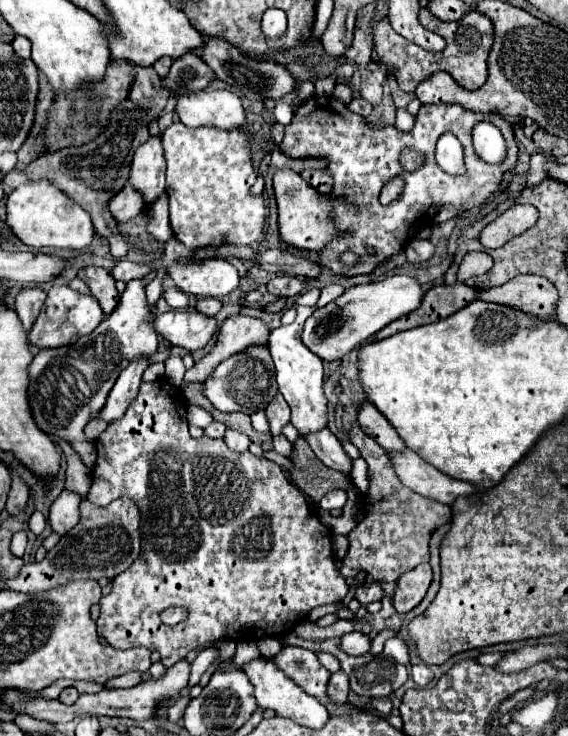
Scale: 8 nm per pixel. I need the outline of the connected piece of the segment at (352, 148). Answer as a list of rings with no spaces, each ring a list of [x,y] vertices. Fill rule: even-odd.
[[[313,95],[307,101],[299,105],[295,111],[291,123],[285,127],[285,137],[281,143],[269,139],[261,139],[259,147],[261,151],[281,151],[289,157],[315,157],[327,161],[327,171],[333,179],[333,187],[327,193],[327,199],[331,201],[331,221],[337,229],[335,237],[327,243],[327,247],[319,253],[319,265],[329,269],[331,273],[355,277],[363,273],[373,273],[377,265],[387,261],[389,257],[397,255],[409,239],[415,239],[419,231],[427,229],[441,207],[451,205],[461,213],[471,211],[475,207],[481,207],[501,185],[501,179],[507,171],[511,171],[517,163],[517,145],[513,139],[513,127],[499,115],[483,115],[463,109],[461,105],[421,105],[415,127],[411,133],[399,133],[391,125],[383,127],[369,127],[361,117],[355,117],[357,113],[349,111],[345,103],[341,103],[335,97],[327,95]],[[327,115],[329,115],[329,129],[327,129]],[[489,121],[503,133],[507,141],[507,157],[501,165],[485,165],[473,151],[471,145],[471,129],[473,125]],[[451,131],[457,135],[461,145],[465,147],[465,167],[467,175],[463,177],[451,177],[441,171],[441,167],[435,163],[435,143],[441,137],[441,133]],[[411,149],[423,155],[423,165],[415,171],[407,171],[401,165],[401,151]],[[391,177],[403,177],[405,189],[403,197],[399,201],[393,201],[391,205],[379,205],[379,193],[385,181]],[[375,245],[375,255],[367,255],[367,247]],[[345,251],[353,251],[361,255],[361,263],[355,267],[345,267],[339,263],[339,255]]]

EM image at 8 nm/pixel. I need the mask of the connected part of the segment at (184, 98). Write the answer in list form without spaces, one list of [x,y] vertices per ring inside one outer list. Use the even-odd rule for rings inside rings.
[[[227,89],[179,93],[177,115],[187,127],[239,129],[247,125],[247,115],[241,99]]]

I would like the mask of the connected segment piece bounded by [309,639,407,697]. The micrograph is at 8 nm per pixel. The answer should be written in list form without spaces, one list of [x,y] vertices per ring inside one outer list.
[[[327,639],[321,643],[311,643],[309,649],[323,649],[327,653],[335,653],[341,669],[347,673],[351,681],[351,689],[365,697],[385,697],[397,691],[407,681],[407,669],[401,663],[395,663],[391,657],[379,655],[347,655],[337,649],[339,639]]]

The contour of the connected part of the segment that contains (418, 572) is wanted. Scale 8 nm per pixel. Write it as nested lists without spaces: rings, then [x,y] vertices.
[[[429,563],[417,565],[415,569],[403,573],[401,579],[397,579],[397,583],[395,583],[395,593],[393,593],[395,611],[405,615],[413,607],[417,607],[421,603],[421,599],[425,597],[429,585],[431,585]]]

